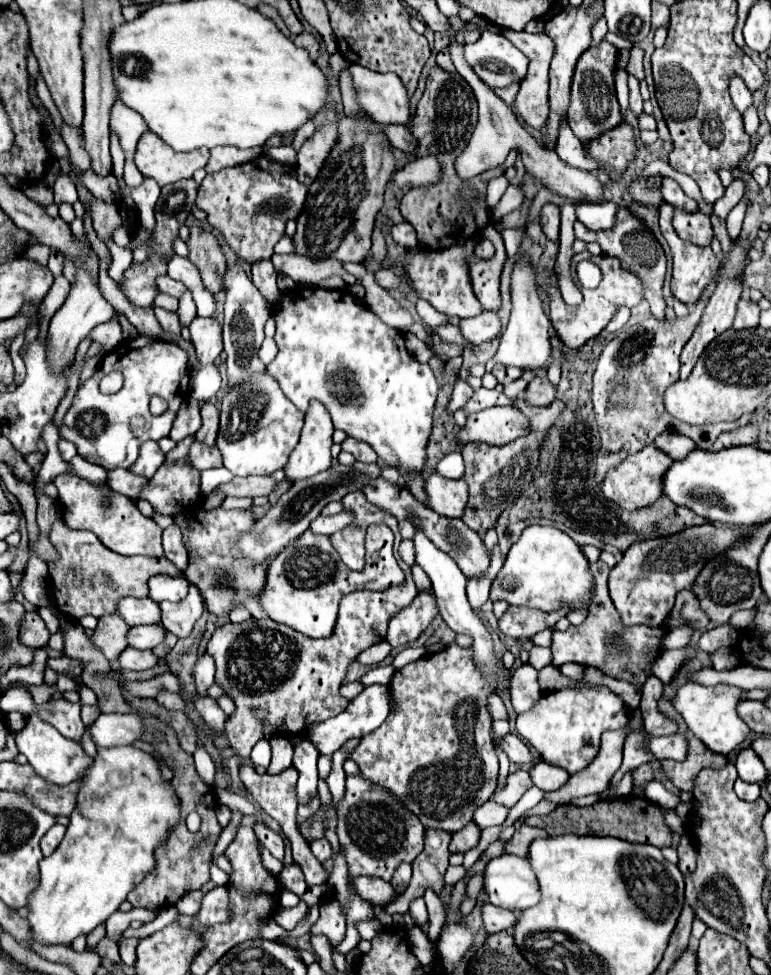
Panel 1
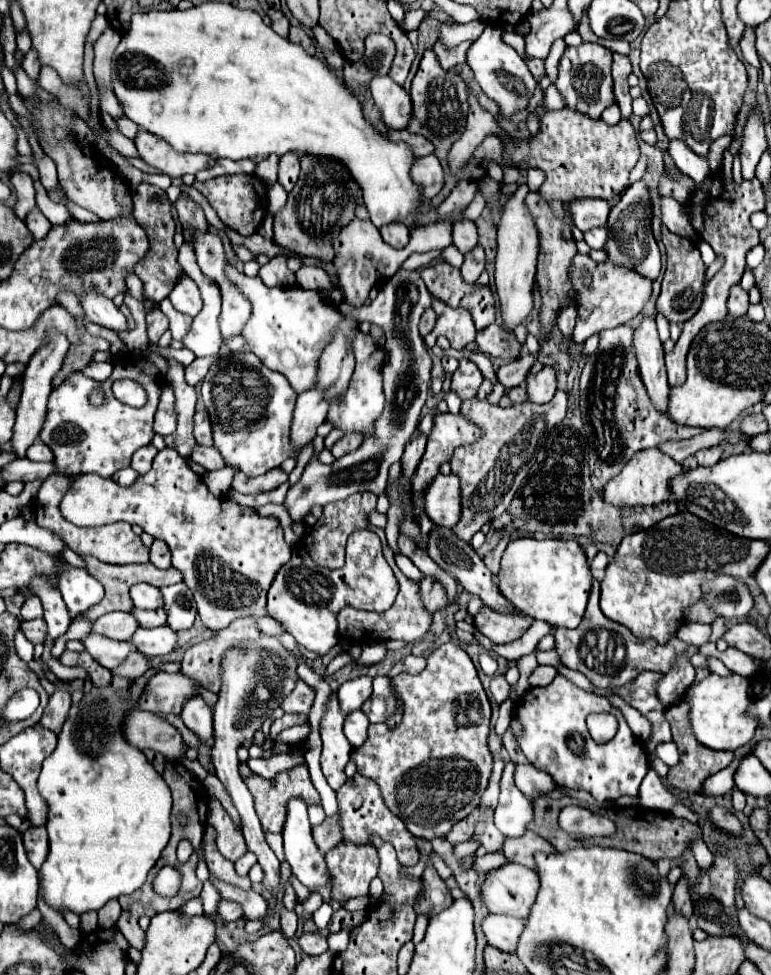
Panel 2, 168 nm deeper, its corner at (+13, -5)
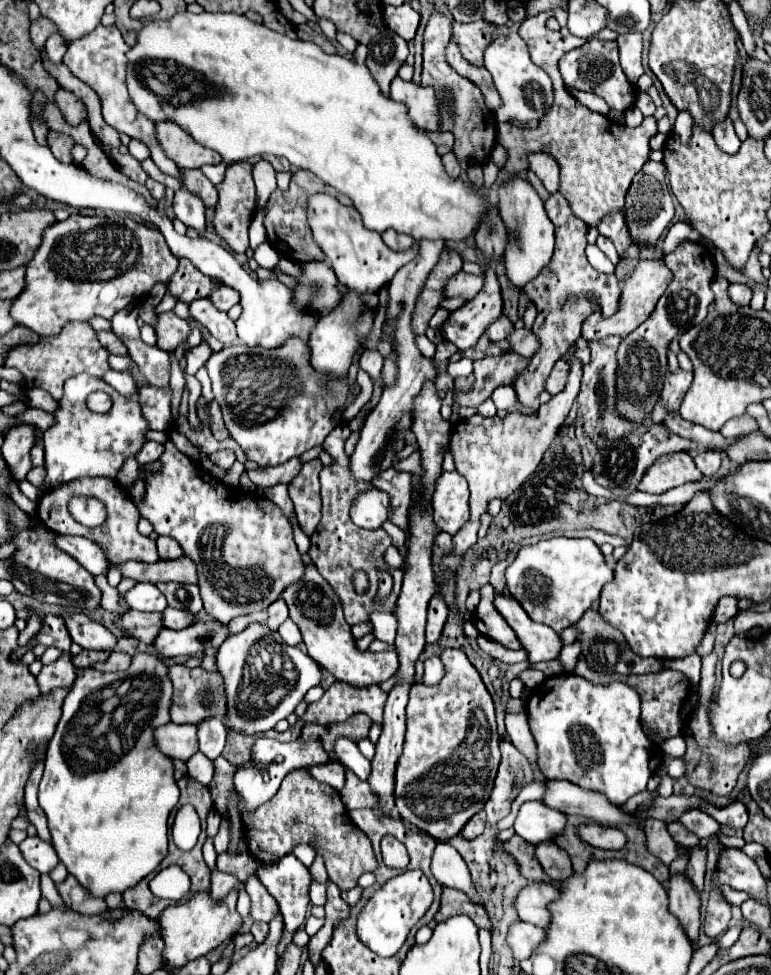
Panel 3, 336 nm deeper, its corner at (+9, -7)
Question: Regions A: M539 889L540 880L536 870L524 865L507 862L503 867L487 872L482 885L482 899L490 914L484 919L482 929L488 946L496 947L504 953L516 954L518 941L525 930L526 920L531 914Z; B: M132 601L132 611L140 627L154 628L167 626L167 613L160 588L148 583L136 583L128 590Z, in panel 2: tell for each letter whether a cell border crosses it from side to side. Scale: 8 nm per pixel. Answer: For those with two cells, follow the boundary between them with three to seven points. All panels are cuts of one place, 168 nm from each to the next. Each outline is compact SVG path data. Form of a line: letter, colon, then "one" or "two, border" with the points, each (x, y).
A: two, border (490, 914), (509, 914), (525, 920)
B: two, border (133, 607), (143, 609), (163, 608)

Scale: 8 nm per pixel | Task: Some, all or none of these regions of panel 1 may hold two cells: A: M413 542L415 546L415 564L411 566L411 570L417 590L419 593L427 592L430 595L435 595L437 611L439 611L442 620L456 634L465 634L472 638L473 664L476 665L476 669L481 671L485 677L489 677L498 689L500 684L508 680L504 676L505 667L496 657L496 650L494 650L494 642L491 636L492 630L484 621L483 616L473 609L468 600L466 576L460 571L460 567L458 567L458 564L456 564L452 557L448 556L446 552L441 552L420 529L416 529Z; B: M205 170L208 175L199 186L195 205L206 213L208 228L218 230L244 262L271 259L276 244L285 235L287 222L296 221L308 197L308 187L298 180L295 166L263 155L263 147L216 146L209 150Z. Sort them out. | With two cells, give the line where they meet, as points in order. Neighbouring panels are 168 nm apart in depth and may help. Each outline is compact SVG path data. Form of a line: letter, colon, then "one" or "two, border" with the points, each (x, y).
A: two, border (415, 563), (428, 576), (433, 594)
B: two, border (262, 154), (260, 153), (245, 162), (226, 166), (208, 173)

